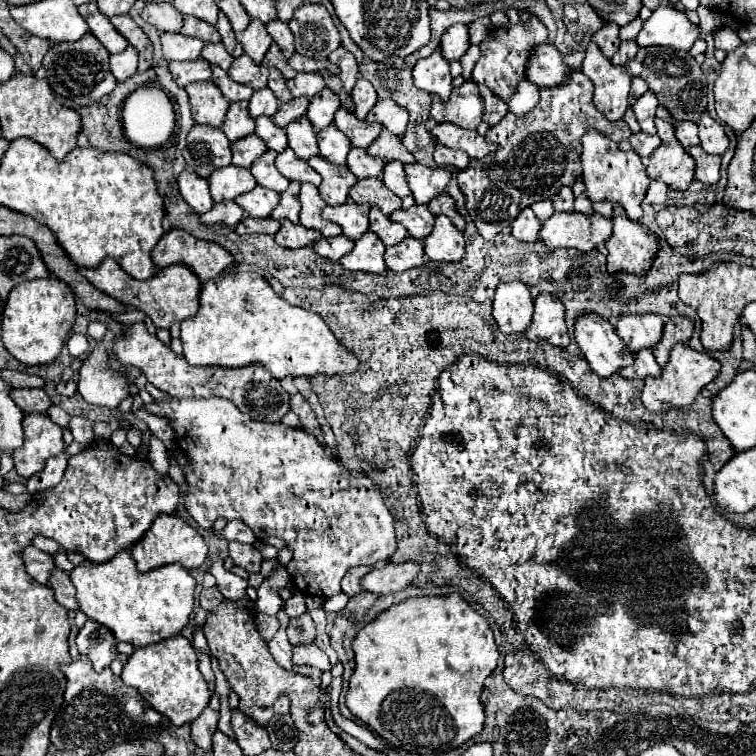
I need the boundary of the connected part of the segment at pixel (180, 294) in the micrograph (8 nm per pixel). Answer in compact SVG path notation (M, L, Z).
M105 259L101 267L97 269L81 267L81 275L87 277L99 291L115 297L123 305L131 305L143 311L147 317L151 317L155 327L161 327L161 329L169 329L173 323L181 323L189 317L195 317L199 309L199 293L203 283L197 281L197 277L193 277L193 269L185 269L185 265L171 265L169 269L159 269L155 277L147 281L139 281L129 277L121 269L121 265L117 265L117 261Z

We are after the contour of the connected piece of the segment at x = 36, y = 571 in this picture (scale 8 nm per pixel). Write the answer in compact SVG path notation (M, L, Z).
M29 545L29 547L23 549L23 561L25 561L27 573L37 583L47 583L49 573L53 569L53 559L47 553L43 553L43 551L39 551L39 549L35 549L35 547Z

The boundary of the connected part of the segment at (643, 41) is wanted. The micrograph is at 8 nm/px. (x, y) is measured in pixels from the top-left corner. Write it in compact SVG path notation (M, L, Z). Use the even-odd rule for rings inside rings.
M665 5L653 11L653 15L645 21L635 41L639 47L661 45L689 51L697 39L699 39L699 27L693 25L681 11Z

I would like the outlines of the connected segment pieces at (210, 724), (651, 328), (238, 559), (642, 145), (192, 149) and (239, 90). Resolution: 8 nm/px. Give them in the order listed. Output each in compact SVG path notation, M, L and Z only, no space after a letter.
M205 707L201 717L197 717L197 721L191 723L191 737L195 745L201 747L203 751L211 751L211 739L213 733L217 731L217 723L219 723L219 713L213 711L211 707Z
M621 315L617 317L617 335L627 347L637 353L643 347L655 347L663 333L663 319L659 315Z
M231 541L229 543L229 557L233 559L235 565L243 567L247 573L257 573L259 565L263 561L261 553L247 543L239 543L239 541Z
M643 131L633 133L629 139L625 139L625 141L619 143L621 149L625 149L625 151L627 151L627 149L635 149L641 157L651 155L659 145L661 145L661 139L659 139L657 135L647 135L647 133L643 133Z
M195 125L187 135L187 147L183 149L187 169L209 177L215 169L231 163L231 149L225 133L217 127Z
M211 65L211 71L213 71L213 83L223 91L225 99L229 103L233 101L247 101L251 95L253 95L253 89L249 89L247 85L241 85L241 83L235 83L227 71L223 71L219 65Z

